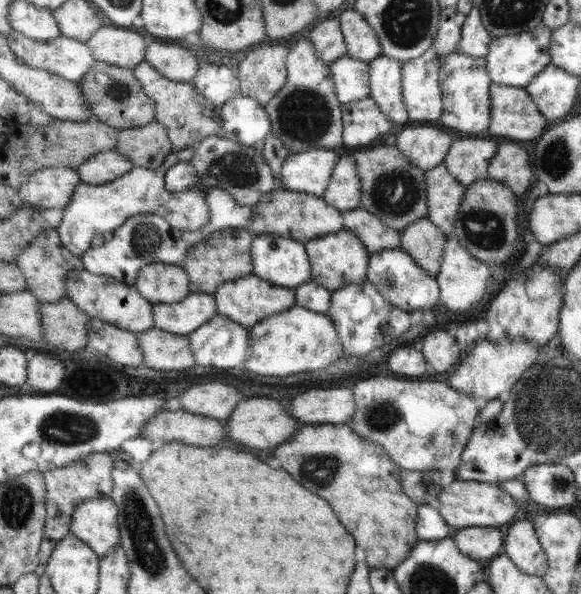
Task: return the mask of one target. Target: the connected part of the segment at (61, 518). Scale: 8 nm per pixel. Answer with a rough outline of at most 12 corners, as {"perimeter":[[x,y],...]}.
{"perimeter":[[109,453],[45,471],[39,563],[71,533],[76,506],[109,498]]}

